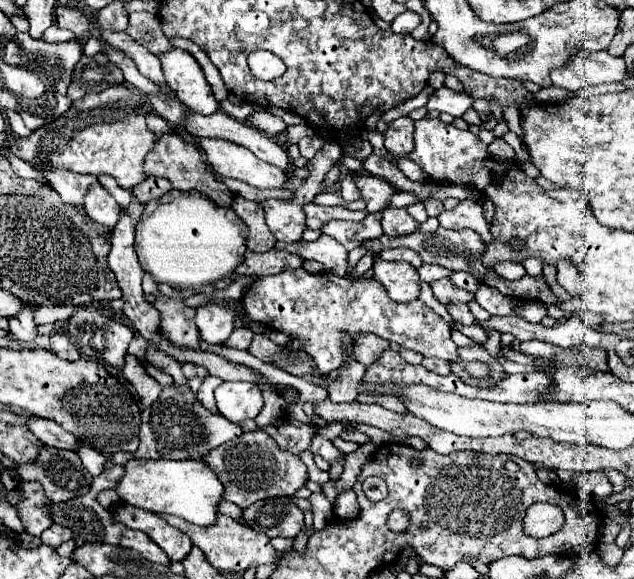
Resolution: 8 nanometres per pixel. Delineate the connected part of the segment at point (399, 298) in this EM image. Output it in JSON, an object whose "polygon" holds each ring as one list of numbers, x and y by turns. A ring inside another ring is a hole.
{"polygon":[[374,260,374,278,386,288,388,298,394,302,412,302,418,298,418,272,408,262]]}

